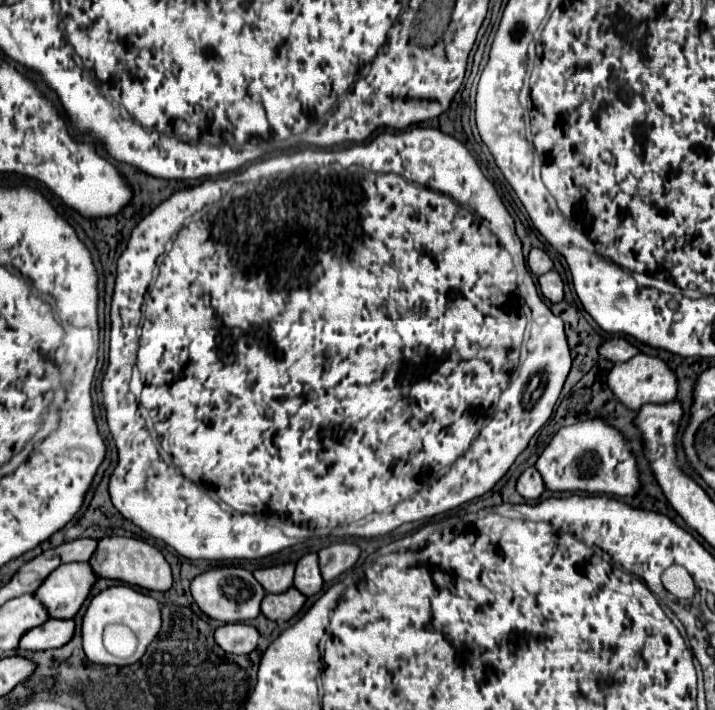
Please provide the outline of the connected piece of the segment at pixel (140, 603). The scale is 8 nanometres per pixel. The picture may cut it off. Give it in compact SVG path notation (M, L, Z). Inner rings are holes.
M113 586L113 588L107 588L103 590L99 596L93 596L91 602L89 602L89 608L87 608L87 614L83 618L83 650L87 654L87 658L95 664L115 664L115 666L127 666L127 664L133 664L137 662L147 646L153 642L153 638L159 634L161 630L161 606L155 598L143 594L143 592L137 592L135 588L131 586ZM107 624L125 624L129 626L137 638L139 638L139 648L137 648L137 654L129 660L121 660L121 658L115 658L115 656L109 656L109 652L105 650L103 646L103 628Z

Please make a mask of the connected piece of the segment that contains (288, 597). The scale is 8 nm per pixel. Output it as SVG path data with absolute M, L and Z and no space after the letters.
M291 588L289 592L281 594L267 594L261 602L261 612L269 620L291 620L305 604L305 596L297 590Z

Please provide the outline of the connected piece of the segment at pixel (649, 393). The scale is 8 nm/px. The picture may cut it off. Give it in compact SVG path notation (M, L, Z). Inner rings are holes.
M637 354L627 362L615 364L607 376L607 384L613 390L613 394L631 410L639 410L643 404L663 404L663 402L675 400L677 386L679 386L677 376L667 366L667 362L647 354Z

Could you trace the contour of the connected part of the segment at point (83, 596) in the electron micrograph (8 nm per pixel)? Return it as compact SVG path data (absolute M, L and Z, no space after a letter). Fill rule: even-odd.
M89 562L61 564L47 576L35 596L49 608L51 618L73 618L89 598L97 580L99 576Z

